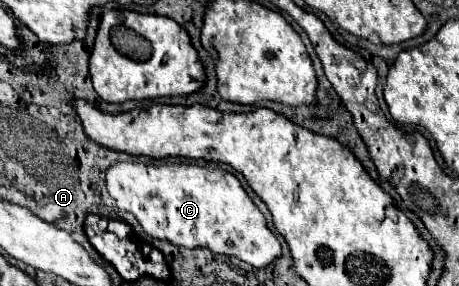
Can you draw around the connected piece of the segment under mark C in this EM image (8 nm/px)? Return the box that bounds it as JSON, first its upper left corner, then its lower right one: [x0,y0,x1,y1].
[106,163,282,269]

